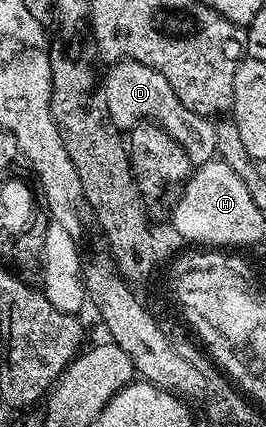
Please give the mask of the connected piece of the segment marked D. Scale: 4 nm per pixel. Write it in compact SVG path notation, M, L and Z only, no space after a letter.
M119 60L107 68L110 69L106 72L106 92L104 88L106 115L118 129L129 130L139 122L159 124L184 150L184 154L188 154L191 165L206 164L215 159L218 150L215 121L188 110L188 106L176 98L176 90L168 86L168 78L164 78L164 74L135 60Z

